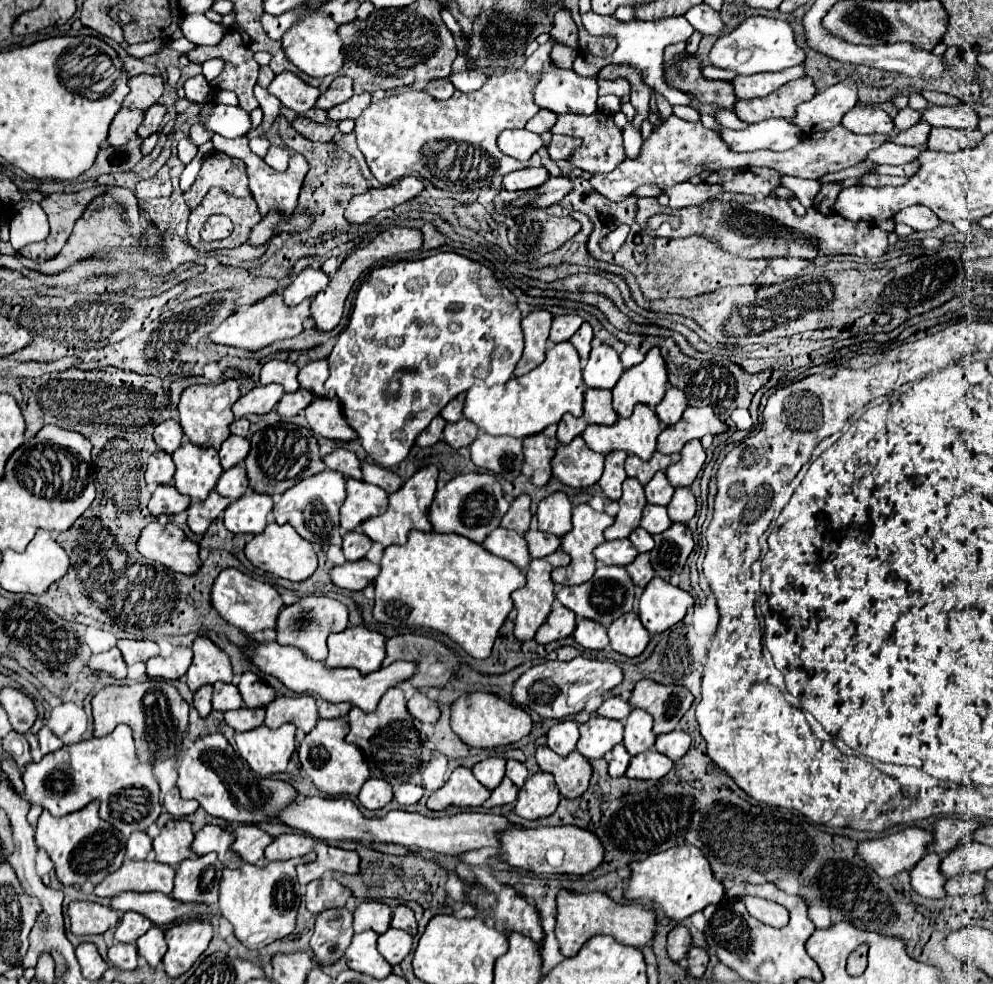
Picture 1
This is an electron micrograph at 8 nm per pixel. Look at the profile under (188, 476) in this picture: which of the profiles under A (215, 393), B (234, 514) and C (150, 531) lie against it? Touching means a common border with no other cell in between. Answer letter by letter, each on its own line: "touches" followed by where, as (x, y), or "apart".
A: touches (200, 445)
B: apart
C: apart

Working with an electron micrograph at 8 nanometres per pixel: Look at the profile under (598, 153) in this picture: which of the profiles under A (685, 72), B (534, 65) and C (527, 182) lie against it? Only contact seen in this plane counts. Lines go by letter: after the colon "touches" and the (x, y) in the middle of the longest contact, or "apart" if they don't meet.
A: apart
B: touches (578, 113)
C: apart

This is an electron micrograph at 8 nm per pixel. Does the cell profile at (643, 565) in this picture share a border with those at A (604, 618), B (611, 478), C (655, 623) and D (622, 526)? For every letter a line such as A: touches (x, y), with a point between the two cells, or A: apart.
A: touches (630, 577)
B: apart
C: touches (648, 583)
D: apart

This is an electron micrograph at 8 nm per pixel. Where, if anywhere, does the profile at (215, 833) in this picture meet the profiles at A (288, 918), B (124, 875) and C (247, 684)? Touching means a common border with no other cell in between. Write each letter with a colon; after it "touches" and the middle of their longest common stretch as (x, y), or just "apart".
A: touches (234, 868)
B: apart
C: apart

